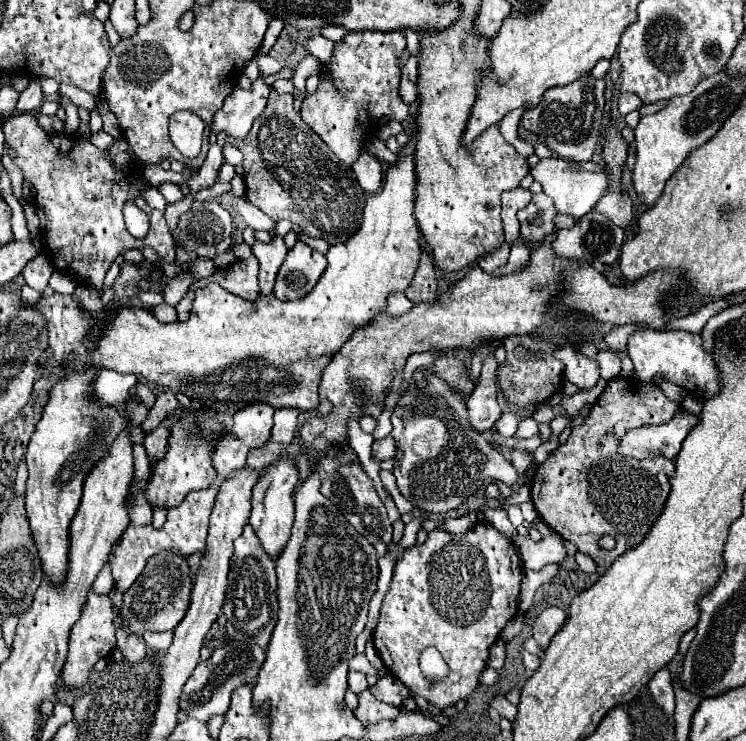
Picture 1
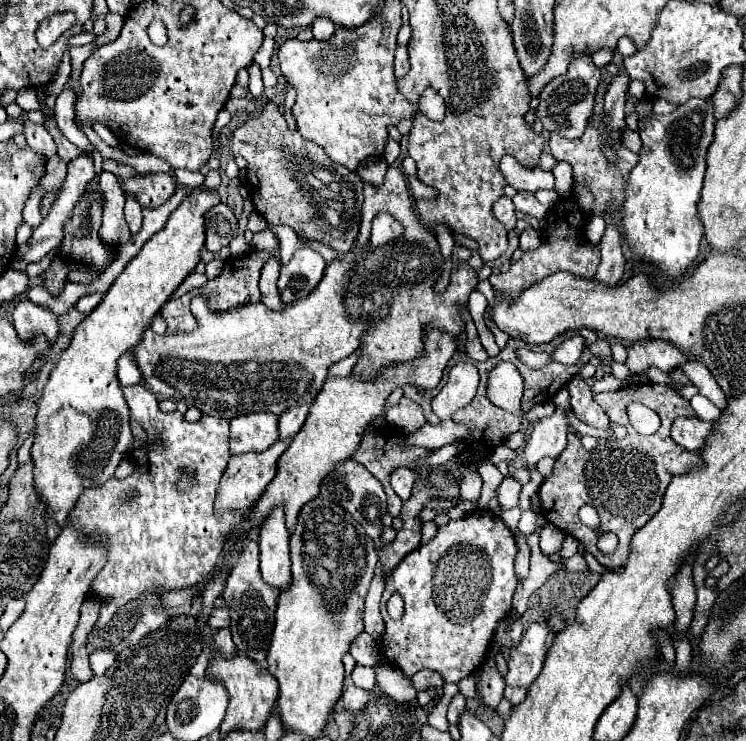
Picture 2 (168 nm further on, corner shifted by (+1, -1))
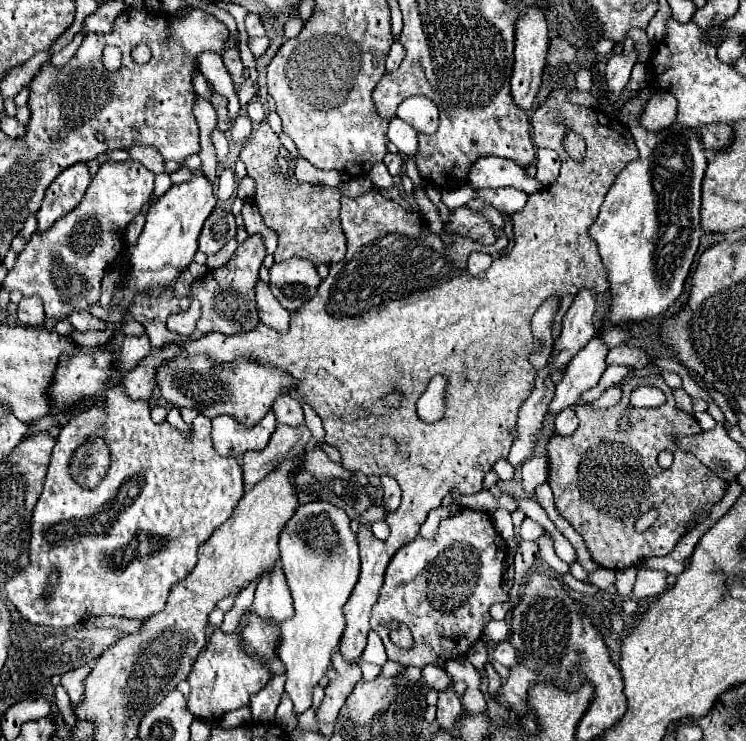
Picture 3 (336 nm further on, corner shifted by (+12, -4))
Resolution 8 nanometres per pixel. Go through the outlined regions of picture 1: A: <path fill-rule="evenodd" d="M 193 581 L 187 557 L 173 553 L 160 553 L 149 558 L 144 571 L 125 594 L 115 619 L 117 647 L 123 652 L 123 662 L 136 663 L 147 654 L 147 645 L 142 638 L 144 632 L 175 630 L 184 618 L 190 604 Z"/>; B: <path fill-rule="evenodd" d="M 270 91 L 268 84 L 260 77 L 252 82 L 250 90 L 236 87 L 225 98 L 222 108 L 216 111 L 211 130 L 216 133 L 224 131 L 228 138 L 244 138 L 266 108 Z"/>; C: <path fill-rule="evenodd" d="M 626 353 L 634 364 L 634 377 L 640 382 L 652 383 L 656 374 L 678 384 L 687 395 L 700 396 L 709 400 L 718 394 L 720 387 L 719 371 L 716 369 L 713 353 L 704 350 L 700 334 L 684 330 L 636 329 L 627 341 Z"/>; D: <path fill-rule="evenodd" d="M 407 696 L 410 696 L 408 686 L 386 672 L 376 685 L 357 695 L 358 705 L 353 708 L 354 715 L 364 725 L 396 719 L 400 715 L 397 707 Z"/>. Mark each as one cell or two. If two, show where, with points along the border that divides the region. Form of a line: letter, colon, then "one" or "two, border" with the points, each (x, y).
A: two, border (118, 618), (121, 626), (126, 631), (141, 638)
B: one
C: one
D: two, border (370, 688), (370, 692), (377, 699), (397, 706)

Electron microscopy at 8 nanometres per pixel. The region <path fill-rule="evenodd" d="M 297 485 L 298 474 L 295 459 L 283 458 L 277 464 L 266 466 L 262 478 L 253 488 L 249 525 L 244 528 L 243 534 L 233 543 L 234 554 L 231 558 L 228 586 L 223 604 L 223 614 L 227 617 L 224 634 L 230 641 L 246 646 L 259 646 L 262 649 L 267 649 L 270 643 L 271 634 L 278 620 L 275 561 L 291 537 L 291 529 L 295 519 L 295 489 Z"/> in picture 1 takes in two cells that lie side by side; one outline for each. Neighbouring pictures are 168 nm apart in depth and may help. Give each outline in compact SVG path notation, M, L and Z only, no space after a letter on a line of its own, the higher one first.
M283 458L277 464L265 467L262 478L253 488L252 512L249 526L260 541L264 553L273 561L278 559L288 539L295 519L295 489L298 485L298 474L294 458Z
M249 525L244 528L243 534L235 540L233 545L234 554L231 558L228 586L223 604L223 614L227 617L224 634L230 641L241 645L267 649L278 620L275 561L264 553L260 541Z

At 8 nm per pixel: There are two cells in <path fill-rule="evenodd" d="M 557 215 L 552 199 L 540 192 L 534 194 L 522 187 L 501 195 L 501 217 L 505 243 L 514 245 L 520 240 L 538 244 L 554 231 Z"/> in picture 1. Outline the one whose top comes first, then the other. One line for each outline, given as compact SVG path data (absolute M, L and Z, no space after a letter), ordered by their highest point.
M522 187L505 191L501 195L501 217L505 234L505 243L514 245L521 240L520 221L517 218L521 208L525 208L533 193Z
M544 192L534 194L528 205L517 213L521 240L530 244L542 242L554 231L556 215L556 207L553 206L553 201L548 195Z

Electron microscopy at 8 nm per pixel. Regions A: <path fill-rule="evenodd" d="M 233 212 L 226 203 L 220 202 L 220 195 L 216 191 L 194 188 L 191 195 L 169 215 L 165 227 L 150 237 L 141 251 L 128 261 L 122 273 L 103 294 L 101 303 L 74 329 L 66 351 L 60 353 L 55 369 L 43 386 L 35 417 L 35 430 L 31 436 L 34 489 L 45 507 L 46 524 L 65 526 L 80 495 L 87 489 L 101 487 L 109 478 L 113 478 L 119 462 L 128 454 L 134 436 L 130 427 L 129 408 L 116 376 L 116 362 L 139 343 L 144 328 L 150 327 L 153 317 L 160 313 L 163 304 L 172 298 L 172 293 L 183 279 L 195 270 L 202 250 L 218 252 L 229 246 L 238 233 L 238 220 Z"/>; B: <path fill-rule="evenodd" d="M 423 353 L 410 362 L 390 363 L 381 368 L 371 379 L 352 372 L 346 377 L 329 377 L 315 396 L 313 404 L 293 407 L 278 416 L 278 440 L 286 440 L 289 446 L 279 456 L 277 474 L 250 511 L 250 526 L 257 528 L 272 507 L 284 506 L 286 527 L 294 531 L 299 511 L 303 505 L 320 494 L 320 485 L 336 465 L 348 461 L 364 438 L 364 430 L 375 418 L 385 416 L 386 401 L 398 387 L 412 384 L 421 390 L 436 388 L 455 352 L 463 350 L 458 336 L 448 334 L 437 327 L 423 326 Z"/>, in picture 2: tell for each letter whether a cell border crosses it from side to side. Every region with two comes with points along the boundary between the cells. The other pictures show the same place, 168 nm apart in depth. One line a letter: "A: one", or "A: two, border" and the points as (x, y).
A: two, border (219, 202), (214, 204), (203, 216), (204, 248)
B: two, border (310, 406), (304, 418), (304, 423), (289, 442)

